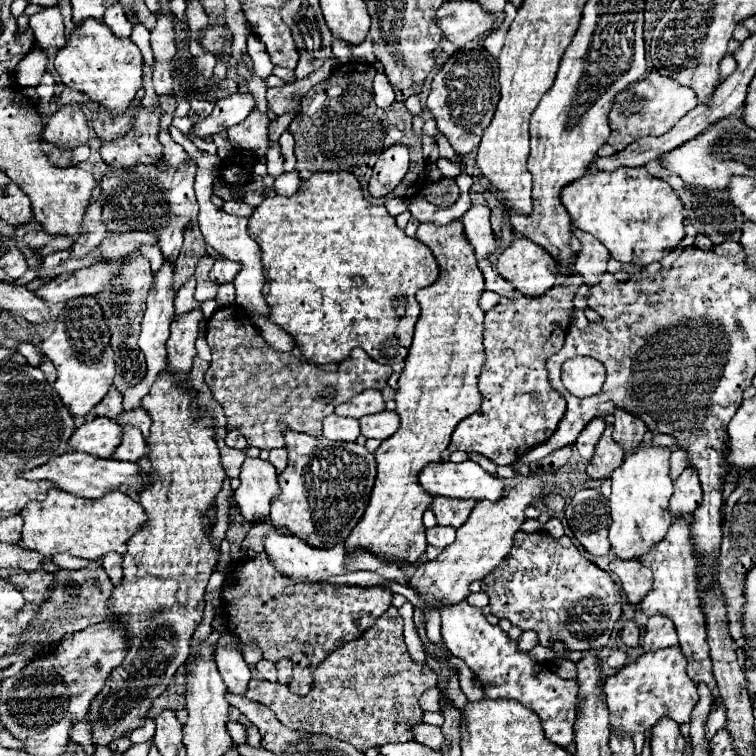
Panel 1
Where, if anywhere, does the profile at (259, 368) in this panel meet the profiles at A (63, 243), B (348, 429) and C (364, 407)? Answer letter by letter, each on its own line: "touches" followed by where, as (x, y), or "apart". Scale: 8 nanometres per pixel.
A: apart
B: touches (322, 422)
C: touches (356, 395)

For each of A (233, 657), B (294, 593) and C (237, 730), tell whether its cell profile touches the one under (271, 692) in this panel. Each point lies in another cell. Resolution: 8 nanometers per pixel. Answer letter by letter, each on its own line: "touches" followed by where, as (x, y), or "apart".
A: touches (247, 685)
B: touches (331, 652)
C: apart

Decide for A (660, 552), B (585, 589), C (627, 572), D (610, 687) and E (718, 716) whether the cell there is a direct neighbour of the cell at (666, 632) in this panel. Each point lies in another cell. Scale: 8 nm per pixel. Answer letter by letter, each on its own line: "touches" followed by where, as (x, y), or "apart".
A: touches (672, 625)
B: apart
C: apart
D: touches (661, 648)
E: apart

